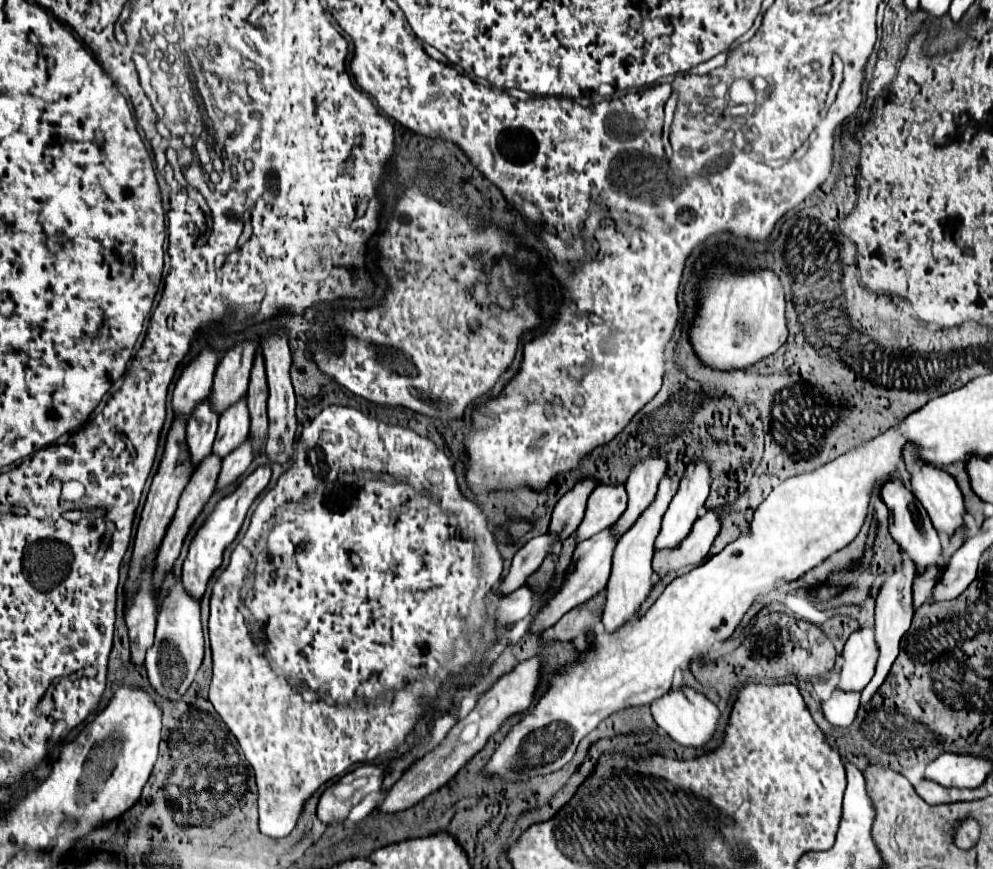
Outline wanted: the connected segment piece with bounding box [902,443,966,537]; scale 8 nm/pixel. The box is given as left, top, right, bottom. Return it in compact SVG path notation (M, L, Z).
M908 443L904 445L904 463L906 463L906 469L910 473L910 487L912 487L912 493L918 497L918 501L924 505L924 509L928 511L932 523L936 529L944 531L948 537L964 523L962 521L962 515L964 515L964 499L962 499L962 493L954 481L952 475L948 475L944 469L936 467L936 465L930 465L930 463L924 463L920 457L918 457L918 447L914 443Z

